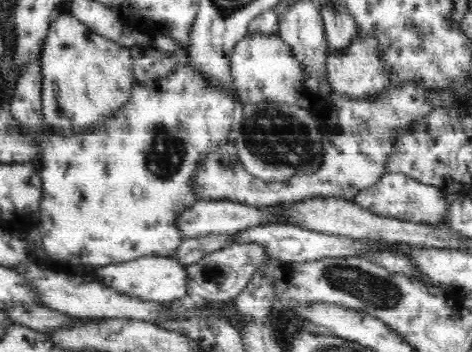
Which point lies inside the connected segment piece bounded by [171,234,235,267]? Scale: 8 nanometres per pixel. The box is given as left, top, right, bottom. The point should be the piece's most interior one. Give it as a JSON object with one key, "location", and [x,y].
{"location":[191,250]}

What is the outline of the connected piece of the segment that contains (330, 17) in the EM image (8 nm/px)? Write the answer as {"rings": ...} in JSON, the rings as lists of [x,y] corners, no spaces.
{"rings":[[[320,6],[319,13],[323,20],[325,38],[329,51],[349,53],[350,46],[357,41],[360,30],[346,12],[332,12],[330,6]]]}

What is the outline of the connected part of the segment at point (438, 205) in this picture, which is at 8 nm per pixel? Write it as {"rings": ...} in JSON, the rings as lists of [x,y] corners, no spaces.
{"rings":[[[401,172],[384,173],[384,177],[378,180],[376,185],[362,190],[353,202],[368,212],[415,223],[431,222],[431,224],[444,225],[446,212],[448,212],[448,203],[441,190],[414,181]]]}

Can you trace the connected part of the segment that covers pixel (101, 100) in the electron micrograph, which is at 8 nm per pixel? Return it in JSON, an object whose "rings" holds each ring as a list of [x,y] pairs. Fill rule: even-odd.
{"rings":[[[71,12],[59,15],[50,25],[41,50],[42,111],[46,127],[62,134],[114,118],[114,112],[127,104],[136,86],[130,50],[103,39],[82,24]]]}

